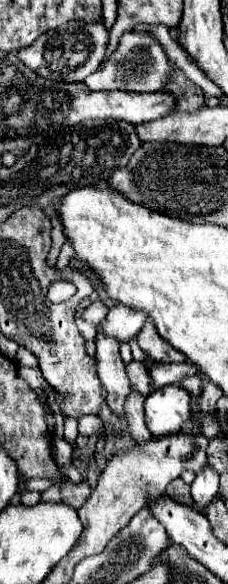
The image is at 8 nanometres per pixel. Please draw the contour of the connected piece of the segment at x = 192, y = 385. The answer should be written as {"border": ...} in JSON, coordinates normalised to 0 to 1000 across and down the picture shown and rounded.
{"border":[[[833,646],[833,649],[798,652],[789,659],[842,673],[842,707],[860,707],[860,687],[877,676],[877,646]]]}

